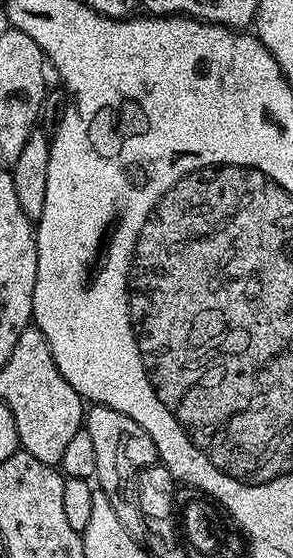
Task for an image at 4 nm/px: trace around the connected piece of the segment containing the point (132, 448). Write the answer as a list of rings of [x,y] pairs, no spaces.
[[[92,404],[85,413],[85,428],[89,439],[93,439],[93,448],[97,454],[97,471],[94,480],[99,481],[98,488],[113,503],[113,511],[117,511],[117,519],[125,526],[129,535],[142,538],[145,533],[143,512],[139,509],[137,478],[145,467],[156,464],[157,454],[153,439],[129,415],[121,411],[113,411],[104,405]]]

